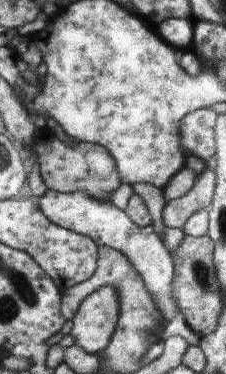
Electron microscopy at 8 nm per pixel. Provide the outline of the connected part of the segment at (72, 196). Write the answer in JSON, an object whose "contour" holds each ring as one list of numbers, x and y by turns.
{"contour":[[47,190,44,196,37,199,40,210,54,225,62,226,73,233,89,237,97,243,99,248,107,246,119,251,129,259,132,267,143,279,147,291,151,293,157,309,161,309,163,317,172,321,177,317,177,299,173,289,174,263,173,255,163,246,162,239,154,232,152,225,139,227,135,222,126,217,124,211,117,209,110,200,101,201,85,191,64,192]]}

